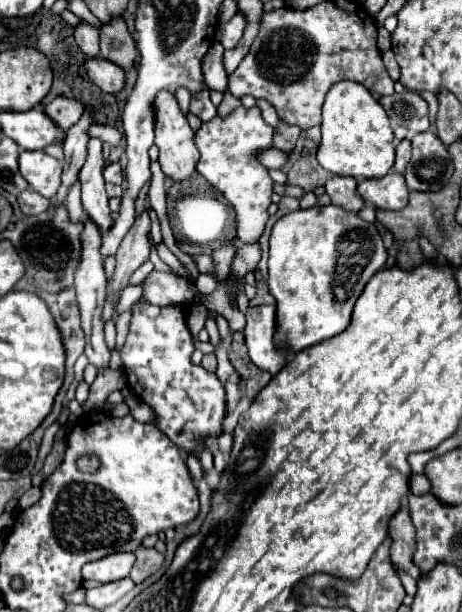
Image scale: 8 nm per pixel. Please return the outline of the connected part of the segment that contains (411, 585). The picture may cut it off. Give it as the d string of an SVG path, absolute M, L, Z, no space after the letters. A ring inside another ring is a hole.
M396 568L395 571L397 572L397 575L404 586L406 594L414 596L417 590L418 579L411 578L411 576L409 576L407 573L401 572L401 570L397 570Z

